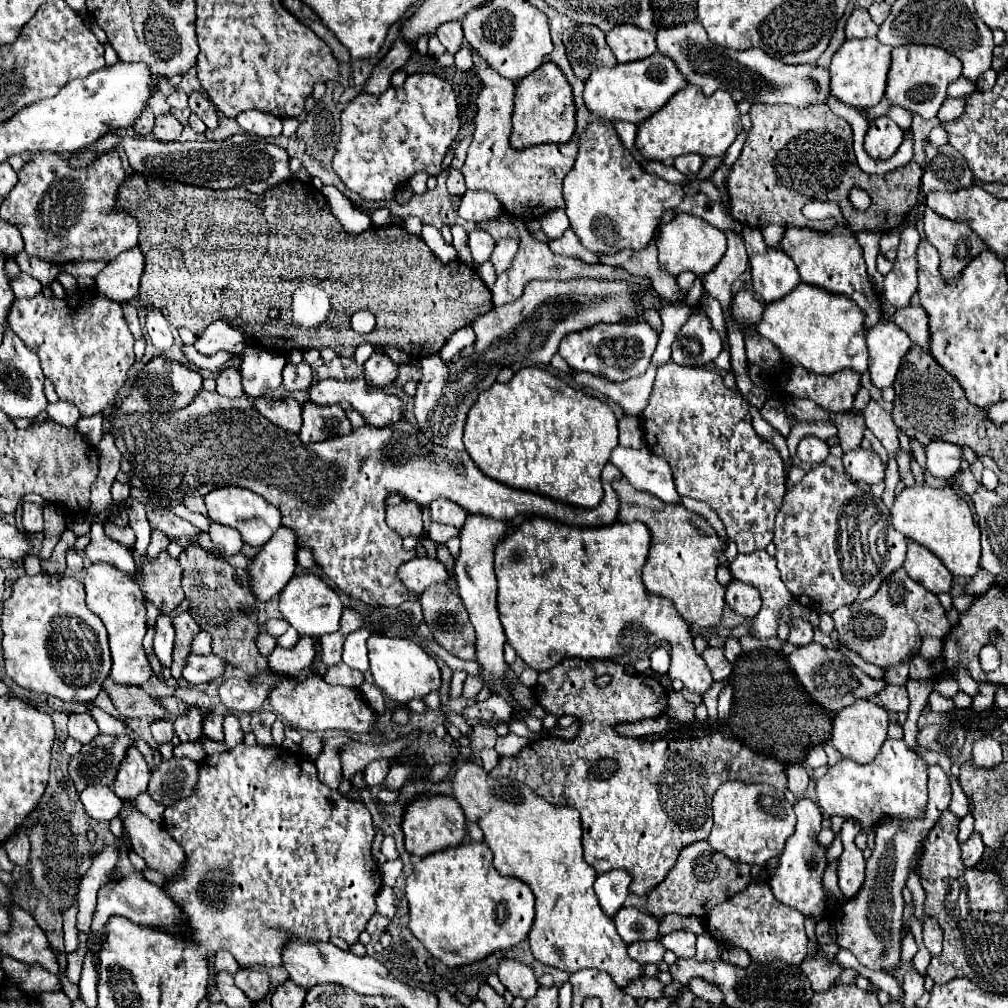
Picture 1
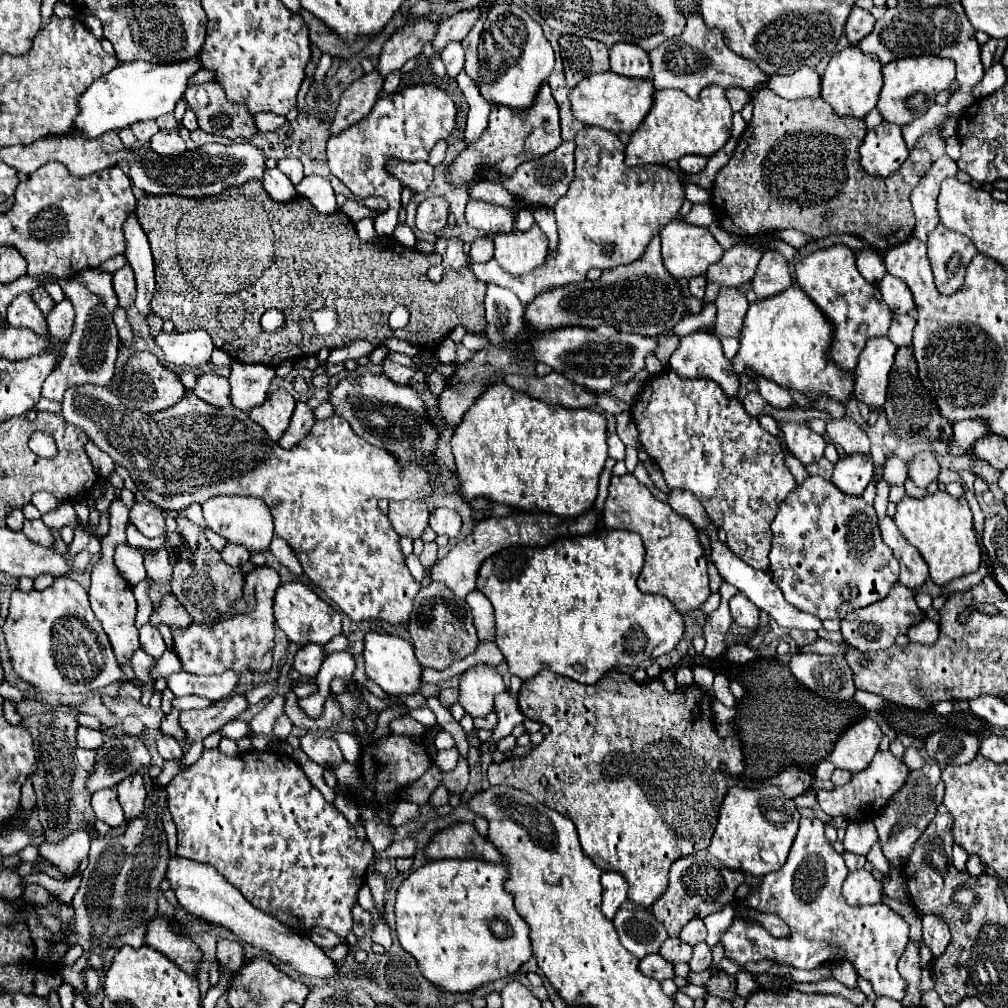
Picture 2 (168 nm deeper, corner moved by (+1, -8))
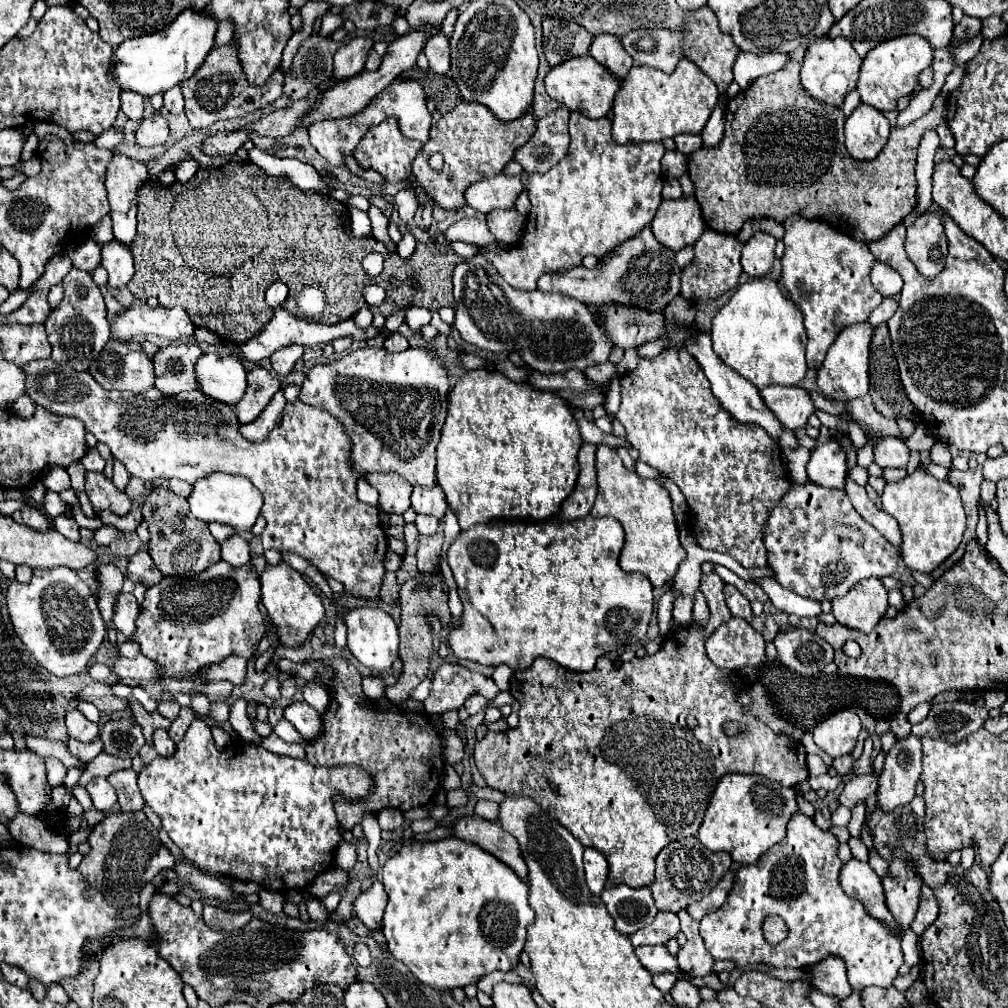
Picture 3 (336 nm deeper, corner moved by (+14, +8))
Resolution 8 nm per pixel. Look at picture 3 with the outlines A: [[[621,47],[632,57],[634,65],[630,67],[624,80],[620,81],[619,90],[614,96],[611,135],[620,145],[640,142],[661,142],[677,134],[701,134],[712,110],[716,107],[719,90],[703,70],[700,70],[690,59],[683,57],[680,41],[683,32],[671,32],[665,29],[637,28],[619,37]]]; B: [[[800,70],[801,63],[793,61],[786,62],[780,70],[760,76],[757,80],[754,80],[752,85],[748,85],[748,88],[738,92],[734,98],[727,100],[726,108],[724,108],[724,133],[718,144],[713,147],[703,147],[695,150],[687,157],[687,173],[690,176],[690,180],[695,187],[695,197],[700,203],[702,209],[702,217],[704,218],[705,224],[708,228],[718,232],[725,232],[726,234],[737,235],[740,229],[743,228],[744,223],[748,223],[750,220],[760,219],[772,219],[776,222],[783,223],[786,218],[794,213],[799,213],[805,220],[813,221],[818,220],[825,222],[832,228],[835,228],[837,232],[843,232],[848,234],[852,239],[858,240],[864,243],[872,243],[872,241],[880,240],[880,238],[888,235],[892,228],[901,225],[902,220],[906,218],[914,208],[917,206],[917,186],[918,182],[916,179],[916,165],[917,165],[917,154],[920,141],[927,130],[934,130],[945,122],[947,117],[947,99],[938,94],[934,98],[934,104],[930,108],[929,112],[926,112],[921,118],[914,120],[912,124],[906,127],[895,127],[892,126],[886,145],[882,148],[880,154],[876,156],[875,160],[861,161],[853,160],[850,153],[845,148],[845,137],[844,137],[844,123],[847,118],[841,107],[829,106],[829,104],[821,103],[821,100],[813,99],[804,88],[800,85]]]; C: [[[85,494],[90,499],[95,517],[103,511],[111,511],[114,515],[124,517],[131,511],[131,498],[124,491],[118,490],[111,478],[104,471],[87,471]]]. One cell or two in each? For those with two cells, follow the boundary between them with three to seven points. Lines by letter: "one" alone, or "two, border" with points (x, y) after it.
A: two, border (682, 56), (675, 67), (669, 72), (650, 65), (634, 64)
B: one
C: one

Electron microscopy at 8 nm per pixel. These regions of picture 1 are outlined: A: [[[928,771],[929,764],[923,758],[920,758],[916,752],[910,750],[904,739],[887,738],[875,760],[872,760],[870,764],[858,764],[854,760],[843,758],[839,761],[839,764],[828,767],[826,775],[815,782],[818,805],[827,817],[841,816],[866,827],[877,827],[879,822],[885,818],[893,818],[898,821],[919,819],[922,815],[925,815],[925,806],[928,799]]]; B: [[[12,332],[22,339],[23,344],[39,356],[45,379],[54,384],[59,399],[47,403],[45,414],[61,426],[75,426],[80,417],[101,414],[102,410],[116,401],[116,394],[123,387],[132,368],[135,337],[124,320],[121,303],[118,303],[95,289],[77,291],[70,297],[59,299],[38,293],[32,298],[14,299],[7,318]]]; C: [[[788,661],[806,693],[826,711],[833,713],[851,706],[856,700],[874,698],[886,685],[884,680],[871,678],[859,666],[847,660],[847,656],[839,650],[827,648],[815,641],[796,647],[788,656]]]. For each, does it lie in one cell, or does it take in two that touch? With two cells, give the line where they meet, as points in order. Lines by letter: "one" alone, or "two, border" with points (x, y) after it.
A: one
B: two, border (58, 399), (70, 402), (79, 411), (81, 416)
C: one

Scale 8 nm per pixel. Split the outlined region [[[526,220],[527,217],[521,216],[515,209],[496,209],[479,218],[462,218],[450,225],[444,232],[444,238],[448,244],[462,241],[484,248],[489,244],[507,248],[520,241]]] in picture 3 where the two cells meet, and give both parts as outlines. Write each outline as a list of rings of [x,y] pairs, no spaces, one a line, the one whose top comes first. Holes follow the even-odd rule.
[[[515,209],[492,210],[484,217],[488,229],[490,229],[495,238],[510,246],[520,241],[527,217],[521,216]]]
[[[484,216],[479,218],[462,218],[459,222],[450,225],[444,232],[444,238],[446,238],[448,244],[452,241],[462,241],[464,243],[479,245],[484,248],[489,244],[497,244],[502,248],[510,246],[492,235],[492,232],[490,232],[490,229],[488,229],[488,226],[486,225]]]

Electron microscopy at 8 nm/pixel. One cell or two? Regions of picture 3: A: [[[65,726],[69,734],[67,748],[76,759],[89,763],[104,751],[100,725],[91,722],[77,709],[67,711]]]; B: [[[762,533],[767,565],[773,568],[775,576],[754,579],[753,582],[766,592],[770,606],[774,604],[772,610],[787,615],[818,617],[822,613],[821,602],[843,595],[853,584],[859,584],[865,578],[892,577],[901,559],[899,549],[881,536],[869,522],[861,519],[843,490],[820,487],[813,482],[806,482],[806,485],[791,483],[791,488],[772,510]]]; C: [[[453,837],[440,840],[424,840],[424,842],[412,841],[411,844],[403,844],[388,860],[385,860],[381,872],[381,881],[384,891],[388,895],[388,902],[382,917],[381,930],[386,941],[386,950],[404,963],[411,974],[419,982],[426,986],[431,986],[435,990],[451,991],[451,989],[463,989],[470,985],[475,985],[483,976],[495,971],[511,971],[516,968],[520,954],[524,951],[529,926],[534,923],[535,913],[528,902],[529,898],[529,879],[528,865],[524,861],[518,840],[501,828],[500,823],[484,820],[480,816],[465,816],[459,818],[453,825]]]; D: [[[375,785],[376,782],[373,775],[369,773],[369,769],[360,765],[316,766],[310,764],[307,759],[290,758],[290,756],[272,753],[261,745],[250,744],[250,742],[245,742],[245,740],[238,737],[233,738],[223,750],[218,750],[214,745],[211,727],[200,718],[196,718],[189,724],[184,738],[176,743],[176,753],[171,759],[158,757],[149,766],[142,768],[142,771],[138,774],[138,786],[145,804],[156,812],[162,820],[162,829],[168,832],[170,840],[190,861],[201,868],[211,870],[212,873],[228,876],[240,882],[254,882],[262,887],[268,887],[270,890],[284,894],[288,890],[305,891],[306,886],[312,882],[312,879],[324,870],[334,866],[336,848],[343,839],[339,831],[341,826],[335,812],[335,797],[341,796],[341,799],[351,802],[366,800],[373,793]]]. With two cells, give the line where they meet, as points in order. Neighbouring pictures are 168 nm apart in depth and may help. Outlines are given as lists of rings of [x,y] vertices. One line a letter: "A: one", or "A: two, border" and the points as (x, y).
A: two, border (98, 735), (90, 742), (81, 742), (78, 739), (69, 738)
B: two, border (774, 576), (785, 587), (820, 602)
C: two, border (453, 837), (477, 843), (503, 861), (527, 884)
D: one

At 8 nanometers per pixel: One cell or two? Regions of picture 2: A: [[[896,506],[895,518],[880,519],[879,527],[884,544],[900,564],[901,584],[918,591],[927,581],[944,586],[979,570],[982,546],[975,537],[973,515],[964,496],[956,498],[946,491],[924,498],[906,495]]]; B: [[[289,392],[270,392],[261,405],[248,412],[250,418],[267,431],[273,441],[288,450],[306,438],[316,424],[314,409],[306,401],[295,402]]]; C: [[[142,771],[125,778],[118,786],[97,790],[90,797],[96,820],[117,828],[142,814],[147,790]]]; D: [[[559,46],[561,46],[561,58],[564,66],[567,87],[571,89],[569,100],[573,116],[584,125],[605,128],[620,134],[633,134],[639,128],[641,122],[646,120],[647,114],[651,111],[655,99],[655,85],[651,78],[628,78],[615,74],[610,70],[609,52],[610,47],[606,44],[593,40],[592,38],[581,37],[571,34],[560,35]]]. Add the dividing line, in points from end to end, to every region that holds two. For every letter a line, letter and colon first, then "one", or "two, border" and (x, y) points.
A: two, border (892, 518), (897, 530), (924, 560), (928, 567), (930, 580)
B: two, border (296, 402), (288, 426), (278, 441)
C: two, border (116, 787), (118, 804), (126, 820)
D: two, border (609, 70), (592, 73), (581, 79), (571, 89)

